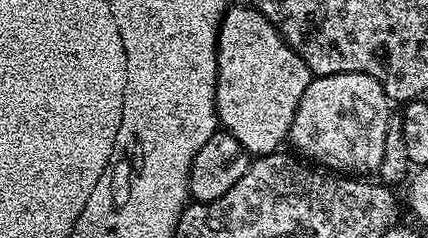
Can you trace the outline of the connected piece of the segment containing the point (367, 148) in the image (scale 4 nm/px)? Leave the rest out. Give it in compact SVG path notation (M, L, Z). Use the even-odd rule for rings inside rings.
M347 73L316 76L304 90L300 98L299 109L289 130L288 142L292 144L306 160L326 167L335 173L365 177L367 173L376 174L383 159L386 131L391 118L391 101L386 97L385 90L369 74Z

